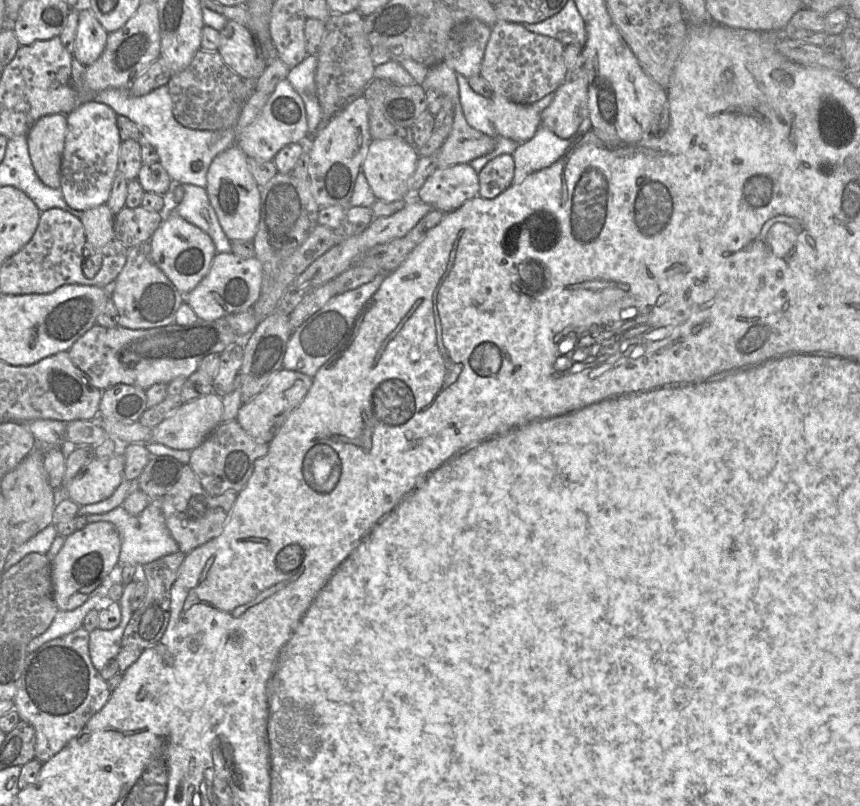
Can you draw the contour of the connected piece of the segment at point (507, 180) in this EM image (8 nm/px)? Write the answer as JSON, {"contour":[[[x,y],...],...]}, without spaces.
{"contour":[[[502,154],[488,161],[478,173],[478,195],[492,199],[507,189],[512,184],[514,168],[511,154]]]}

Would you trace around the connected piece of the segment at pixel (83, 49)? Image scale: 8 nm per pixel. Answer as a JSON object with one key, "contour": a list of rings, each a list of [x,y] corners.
{"contour":[[[90,8],[80,9],[74,59],[84,66],[94,63],[102,54],[108,35]]]}

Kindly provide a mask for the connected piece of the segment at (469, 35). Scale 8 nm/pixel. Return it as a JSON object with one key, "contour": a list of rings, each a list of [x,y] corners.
{"contour":[[[477,19],[455,23],[450,31],[443,61],[466,79],[479,75],[491,27]]]}

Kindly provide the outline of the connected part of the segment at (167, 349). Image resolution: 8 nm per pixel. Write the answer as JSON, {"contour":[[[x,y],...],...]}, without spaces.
{"contour":[[[225,319],[216,321],[198,320],[196,323],[181,326],[169,324],[167,326],[150,329],[128,329],[124,327],[105,328],[94,325],[80,337],[68,350],[73,364],[86,373],[93,385],[105,391],[116,384],[127,384],[147,390],[156,383],[169,384],[177,377],[188,378],[198,370],[201,361],[210,354],[220,354],[239,341],[238,336],[228,326]]]}

